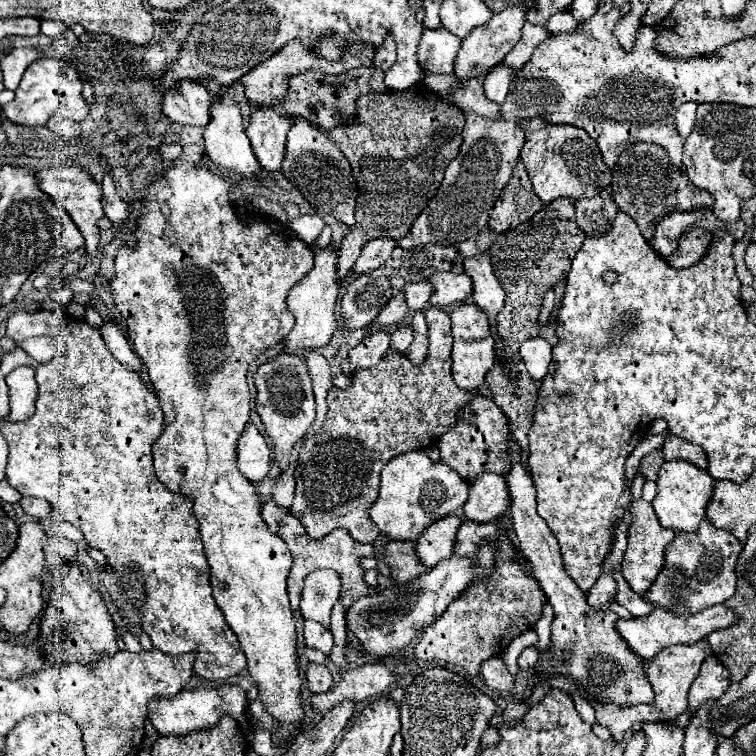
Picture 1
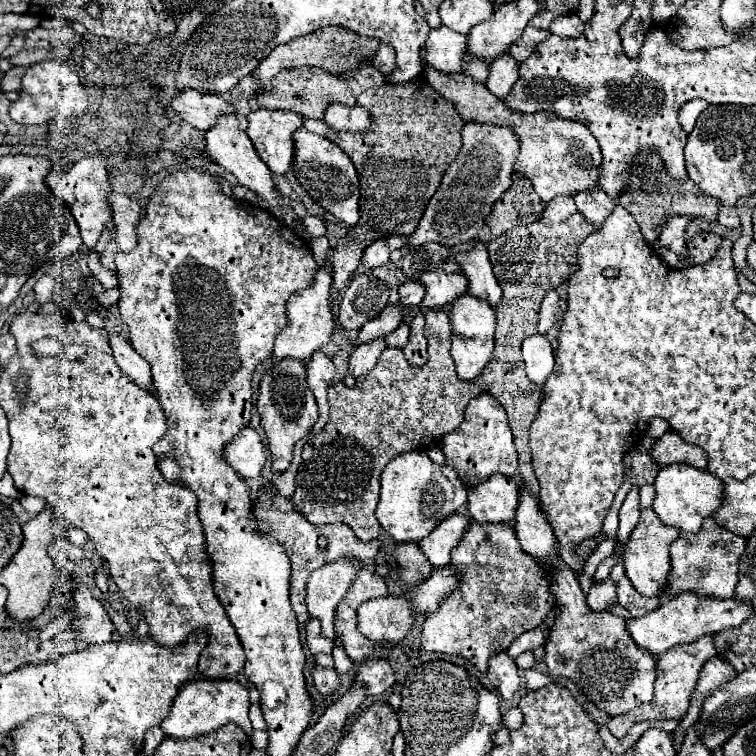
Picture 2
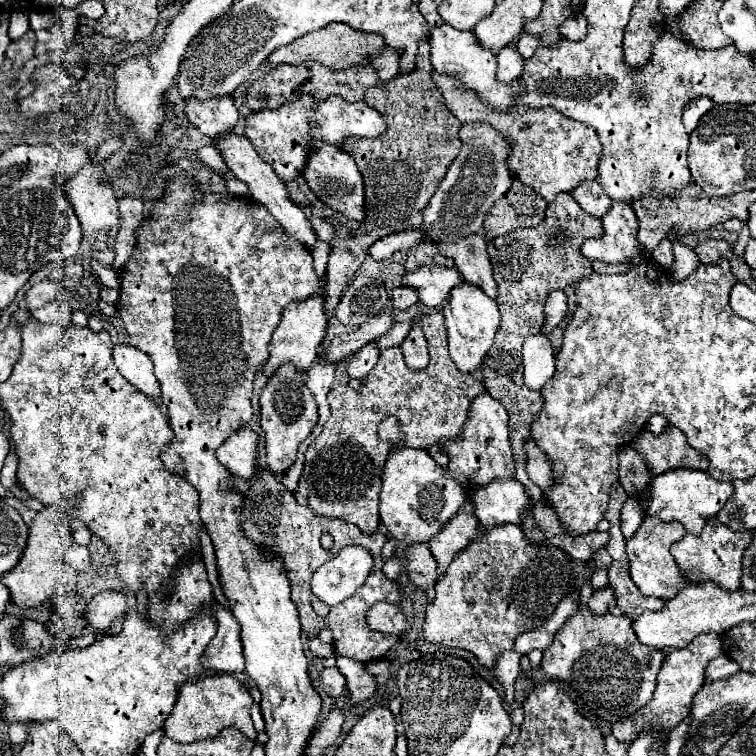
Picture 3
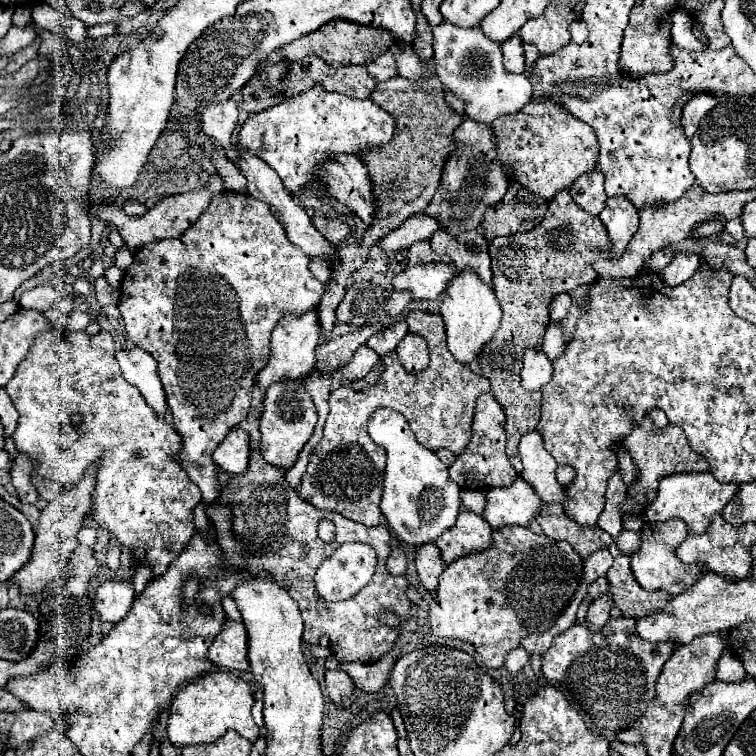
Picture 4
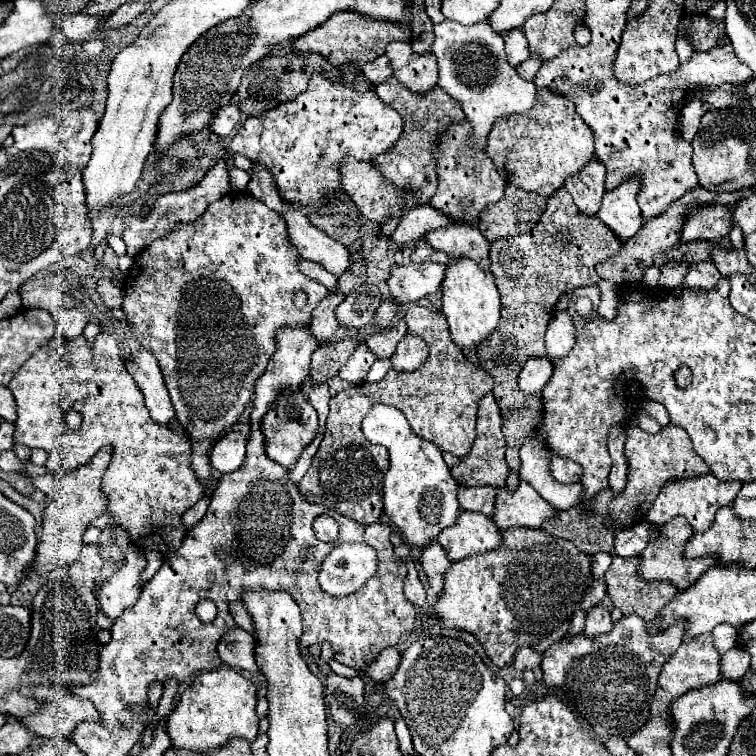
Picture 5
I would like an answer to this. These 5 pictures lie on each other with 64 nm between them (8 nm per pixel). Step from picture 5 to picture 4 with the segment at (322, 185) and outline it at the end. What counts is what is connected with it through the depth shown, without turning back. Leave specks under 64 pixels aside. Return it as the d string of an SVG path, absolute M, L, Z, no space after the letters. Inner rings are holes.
M314 86L312 90L298 94L292 100L284 100L282 104L272 106L258 114L250 114L240 130L238 144L246 146L252 154L262 158L268 166L272 166L276 174L280 176L282 184L286 186L286 190L294 194L306 184L314 182L314 174L318 172L318 168L330 154L358 154L358 152L364 152L368 146L388 144L392 140L394 128L396 128L394 118L382 108L378 108L370 98L354 100L336 92L326 92L320 86Z

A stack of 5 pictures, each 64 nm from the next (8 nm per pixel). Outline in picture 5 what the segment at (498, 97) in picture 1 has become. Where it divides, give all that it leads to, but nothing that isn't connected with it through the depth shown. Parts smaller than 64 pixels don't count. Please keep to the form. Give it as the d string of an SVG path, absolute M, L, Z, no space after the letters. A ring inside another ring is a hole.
M520 28L512 30L512 32L506 32L504 42L506 42L508 64L512 64L512 68L520 66L528 58L528 40L526 40L524 32Z

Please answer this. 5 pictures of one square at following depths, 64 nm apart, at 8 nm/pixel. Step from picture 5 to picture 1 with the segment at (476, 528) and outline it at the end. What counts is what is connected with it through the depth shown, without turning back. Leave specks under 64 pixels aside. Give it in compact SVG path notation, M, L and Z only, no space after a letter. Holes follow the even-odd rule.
M444 516L442 520L436 520L436 524L430 524L430 528L426 528L420 534L420 540L414 542L414 548L418 548L418 558L426 568L436 566L440 560L452 554L454 538L460 524L462 524L460 518Z

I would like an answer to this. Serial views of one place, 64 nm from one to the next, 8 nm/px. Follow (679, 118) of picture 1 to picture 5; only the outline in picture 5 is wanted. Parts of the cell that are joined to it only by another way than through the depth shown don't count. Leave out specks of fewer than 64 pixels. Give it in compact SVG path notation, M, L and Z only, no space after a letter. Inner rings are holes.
M690 100L684 108L682 108L682 138L684 140L692 140L696 130L698 130L698 124L700 124L700 118L704 116L704 112L708 110L708 102L704 100Z

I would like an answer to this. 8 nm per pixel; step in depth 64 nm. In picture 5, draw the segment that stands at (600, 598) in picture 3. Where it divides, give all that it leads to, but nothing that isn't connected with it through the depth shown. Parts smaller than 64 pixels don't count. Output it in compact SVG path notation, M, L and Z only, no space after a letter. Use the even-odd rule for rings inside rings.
M598 604L596 608L590 608L588 610L588 616L586 616L584 634L586 636L598 636L598 634L608 632L608 628L612 628L610 610L604 604Z

